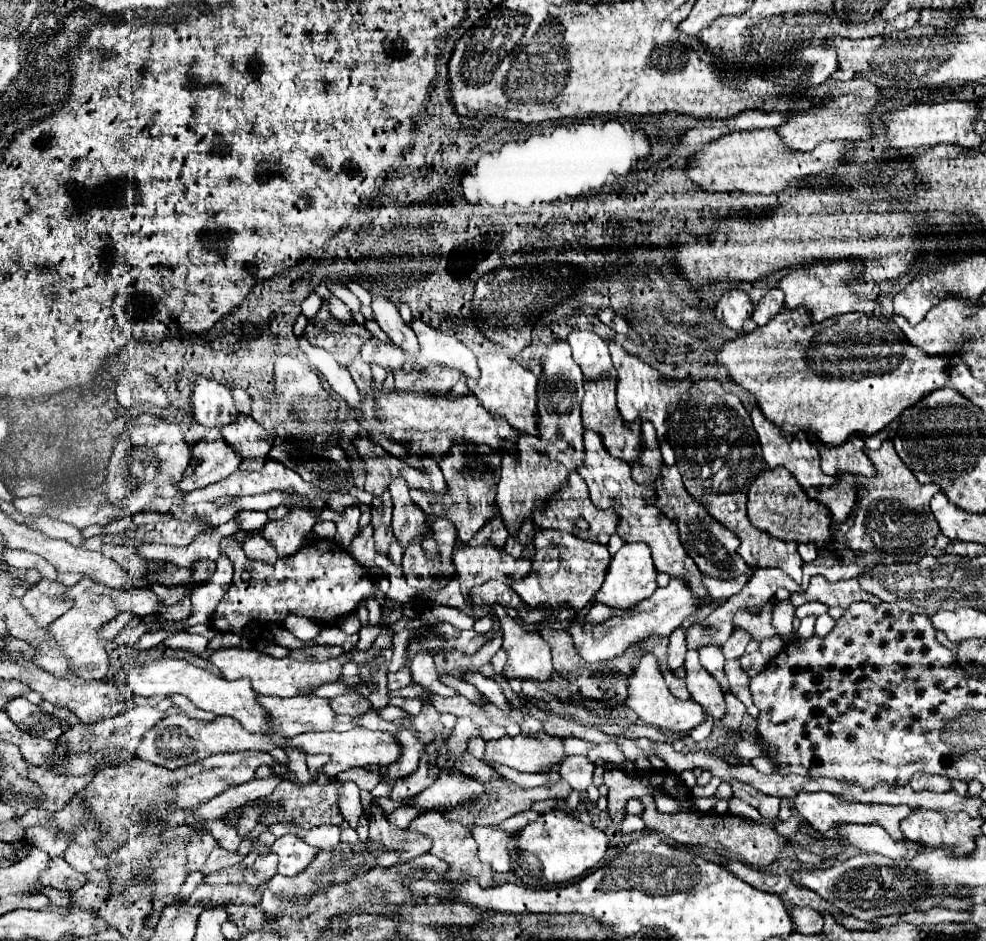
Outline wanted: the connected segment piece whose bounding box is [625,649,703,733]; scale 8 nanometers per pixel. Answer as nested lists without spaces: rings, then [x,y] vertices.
[[[641,649],[639,663],[633,669],[633,673],[627,677],[627,691],[629,691],[629,695],[625,699],[625,705],[629,705],[629,709],[633,709],[645,725],[653,725],[653,727],[673,731],[673,733],[687,733],[703,721],[703,709],[699,703],[681,701],[671,695],[671,691],[667,689],[667,685],[663,681],[661,669],[655,663],[655,655],[651,655],[645,649]]]

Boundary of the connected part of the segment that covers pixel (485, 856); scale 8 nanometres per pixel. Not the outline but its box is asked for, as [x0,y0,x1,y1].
[471,825,511,871]

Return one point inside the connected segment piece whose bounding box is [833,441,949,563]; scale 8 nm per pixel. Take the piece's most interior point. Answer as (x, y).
(894, 520)

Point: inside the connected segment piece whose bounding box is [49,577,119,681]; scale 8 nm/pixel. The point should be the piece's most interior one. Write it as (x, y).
(76, 632)

